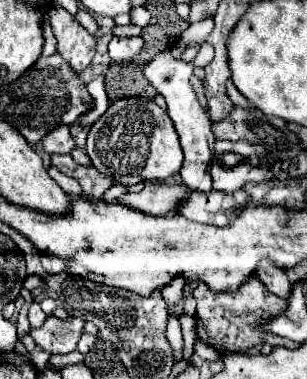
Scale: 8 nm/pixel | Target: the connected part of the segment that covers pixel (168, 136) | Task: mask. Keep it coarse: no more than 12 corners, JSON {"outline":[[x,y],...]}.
{"outline":[[113,101],[85,151],[121,185],[163,181],[183,163],[167,111]]}

